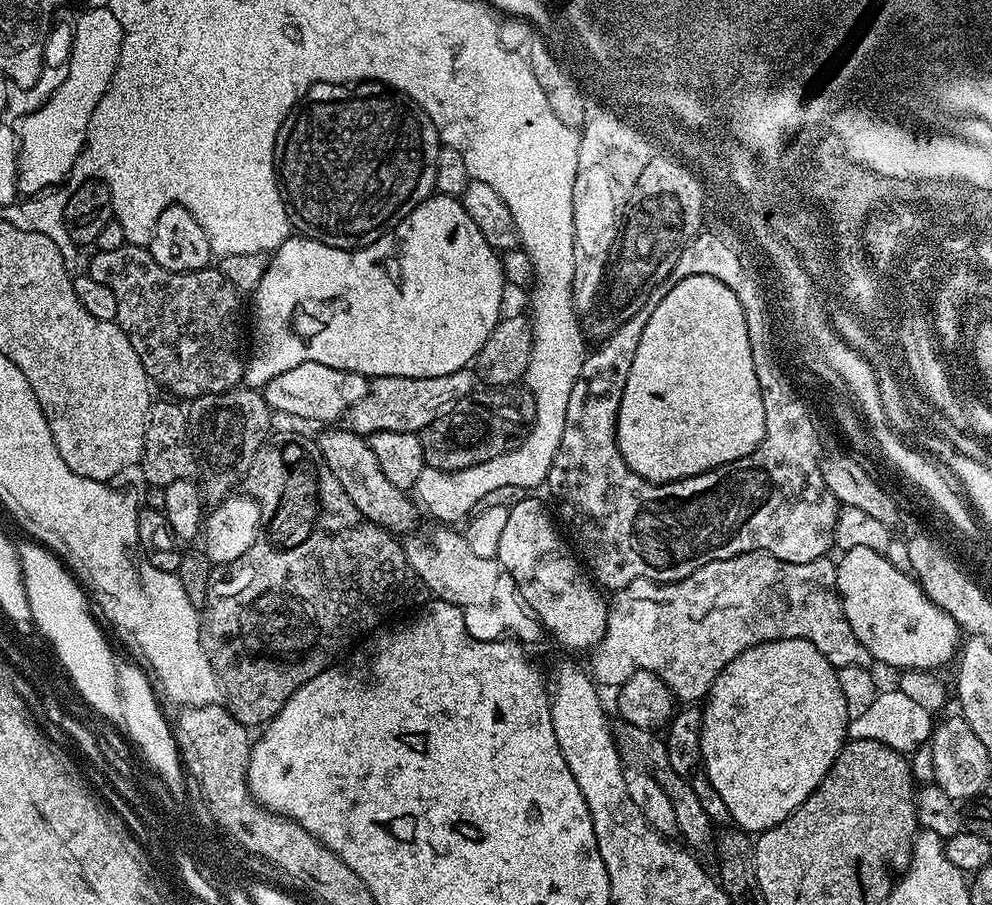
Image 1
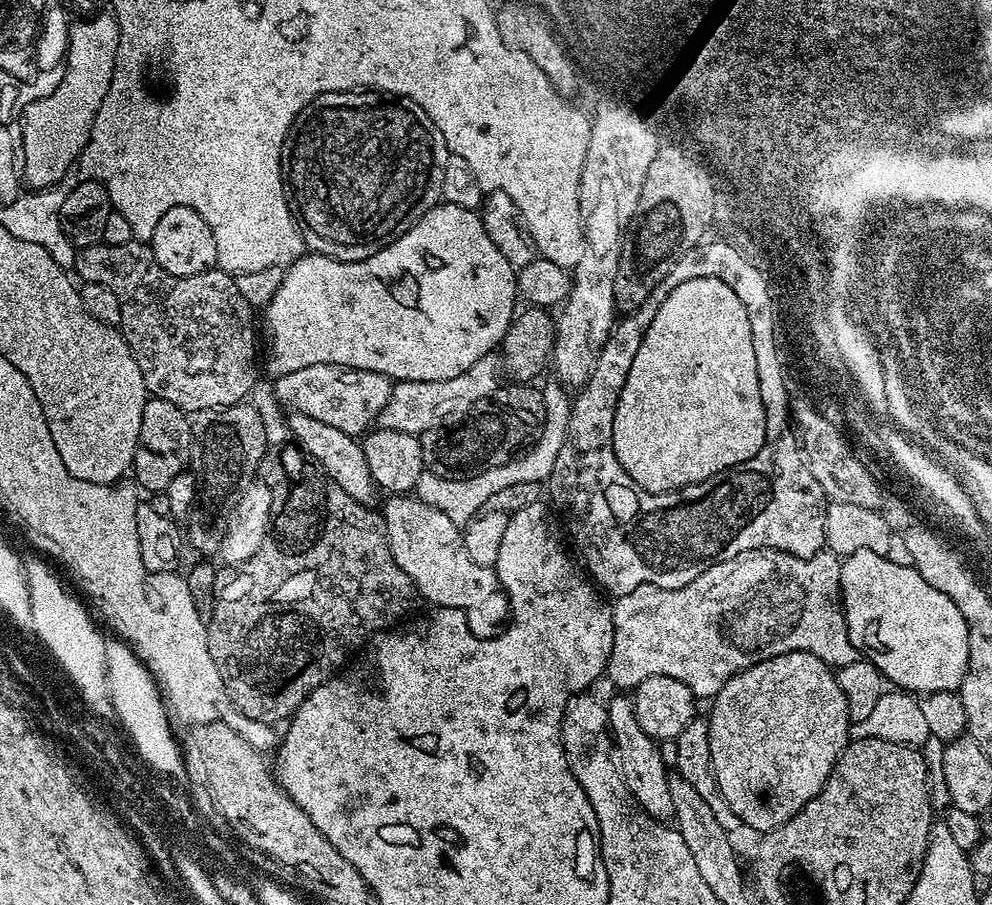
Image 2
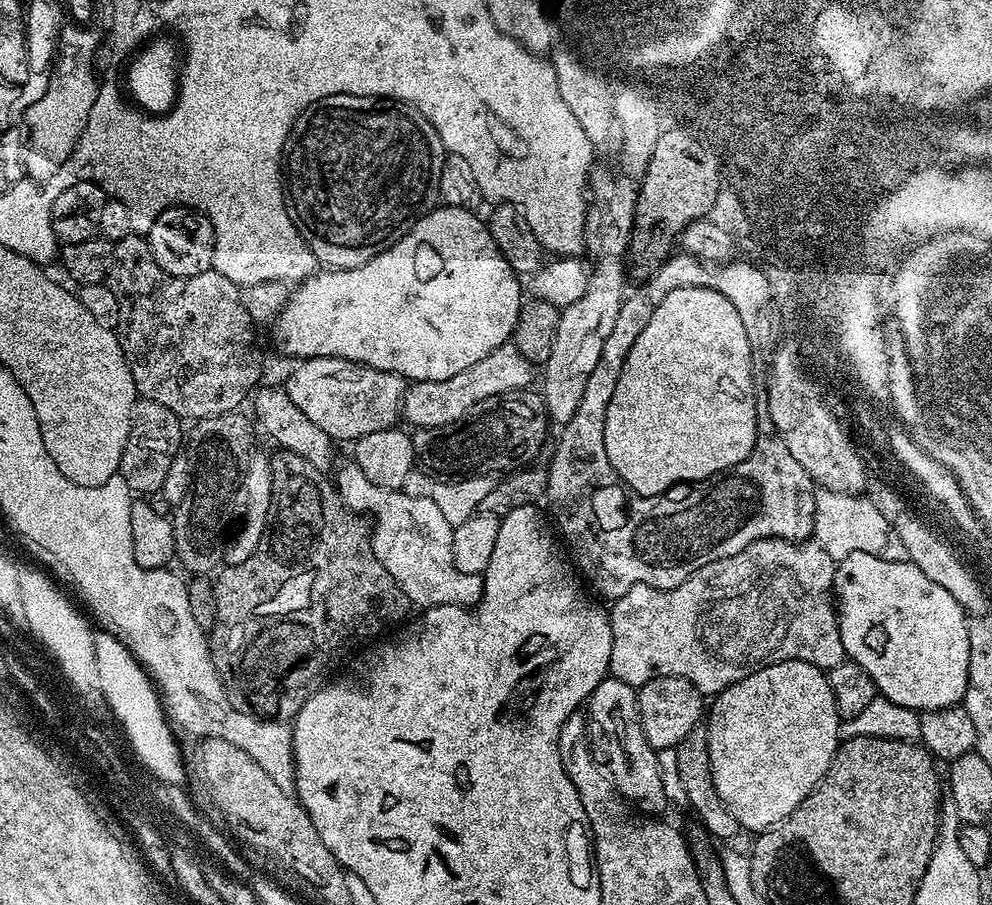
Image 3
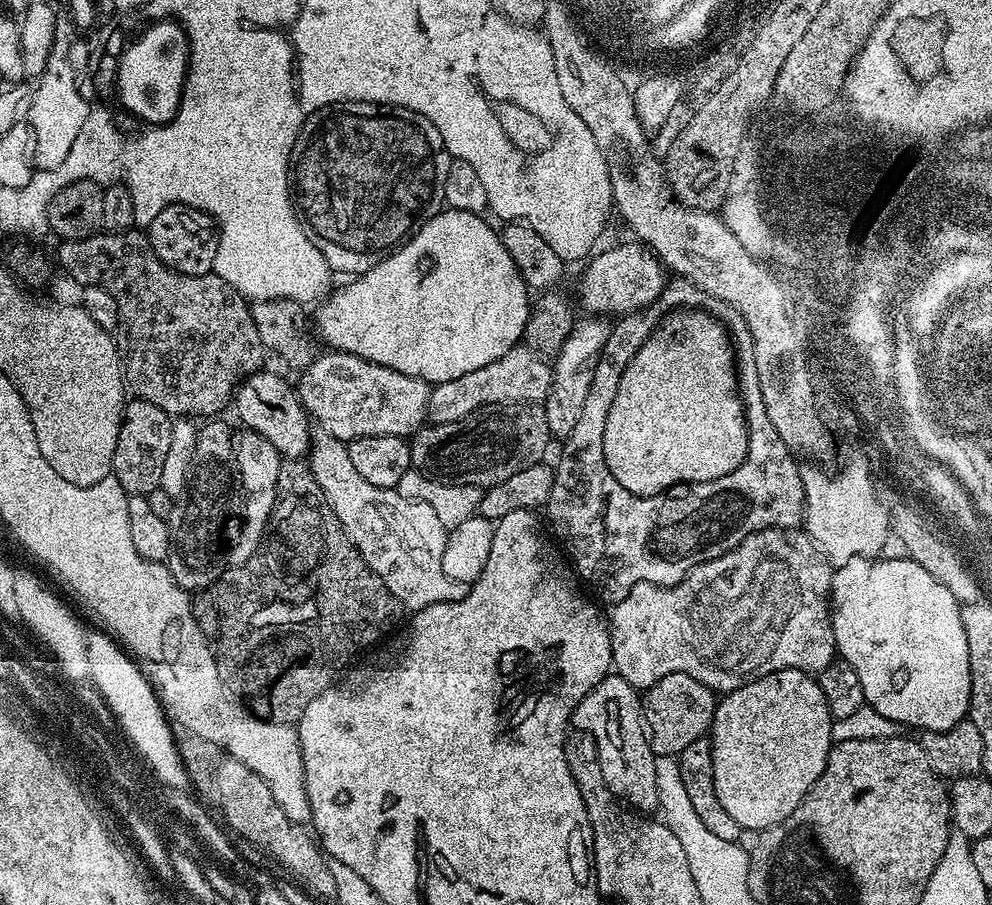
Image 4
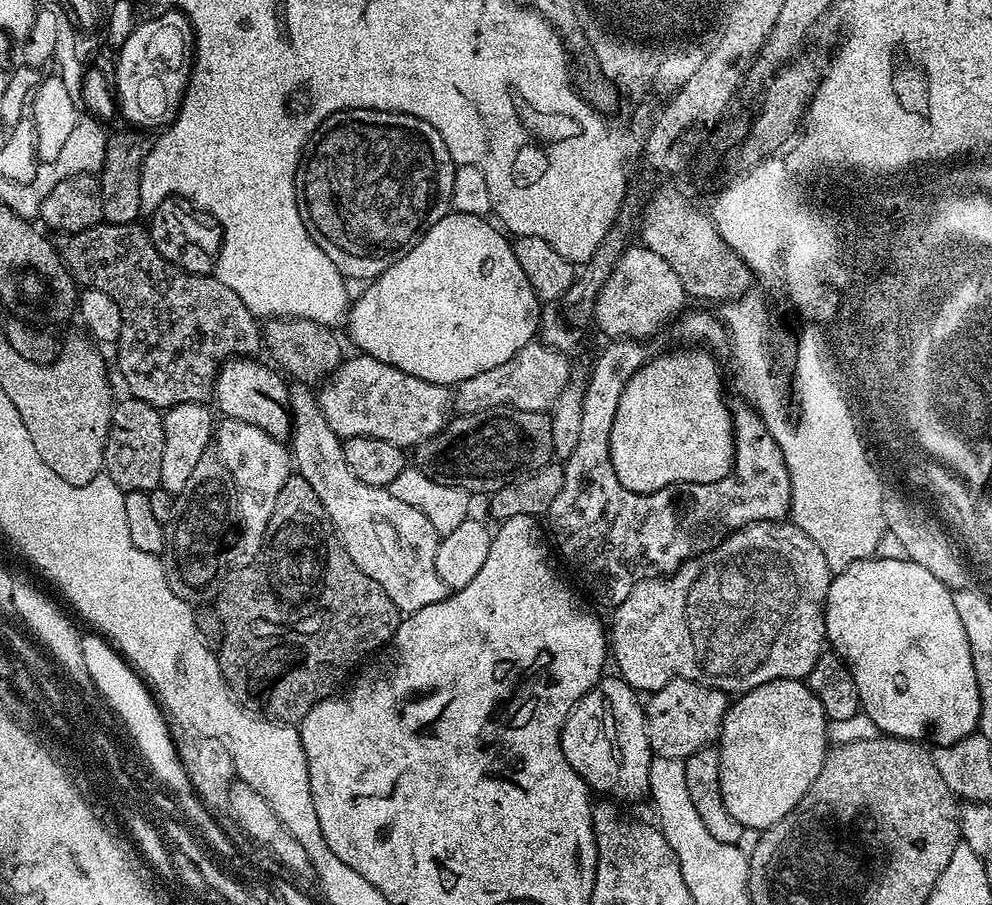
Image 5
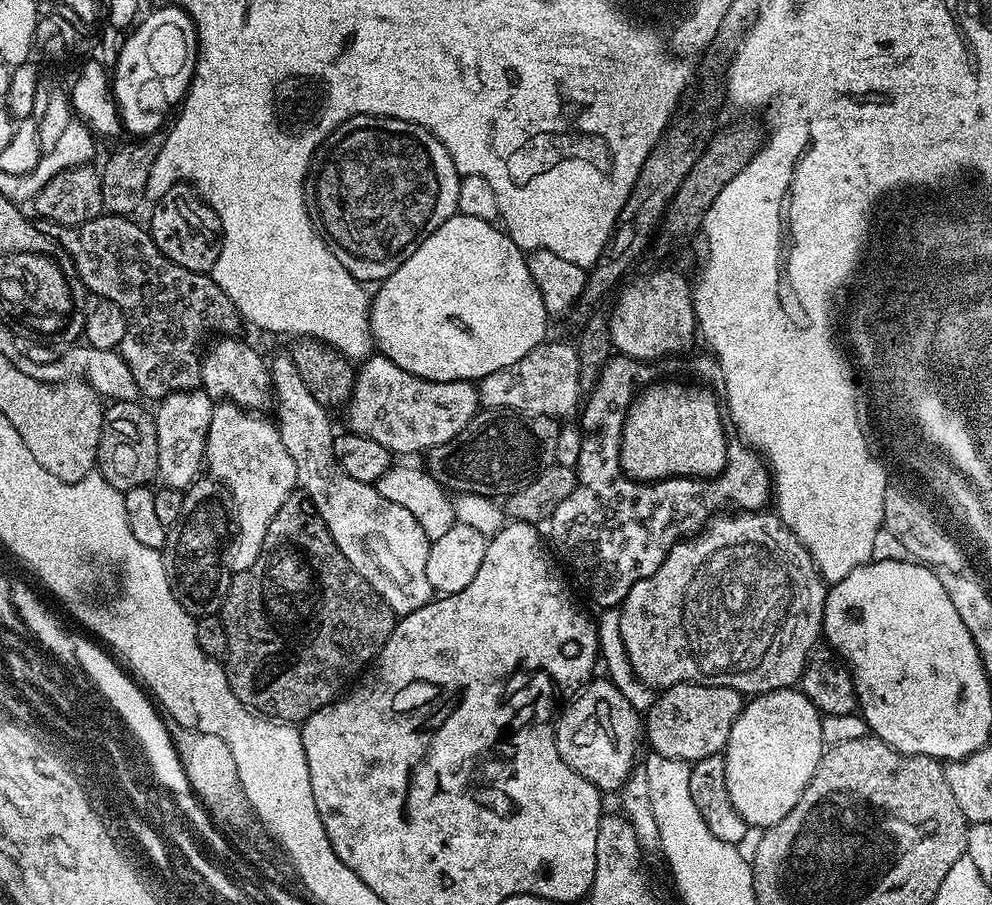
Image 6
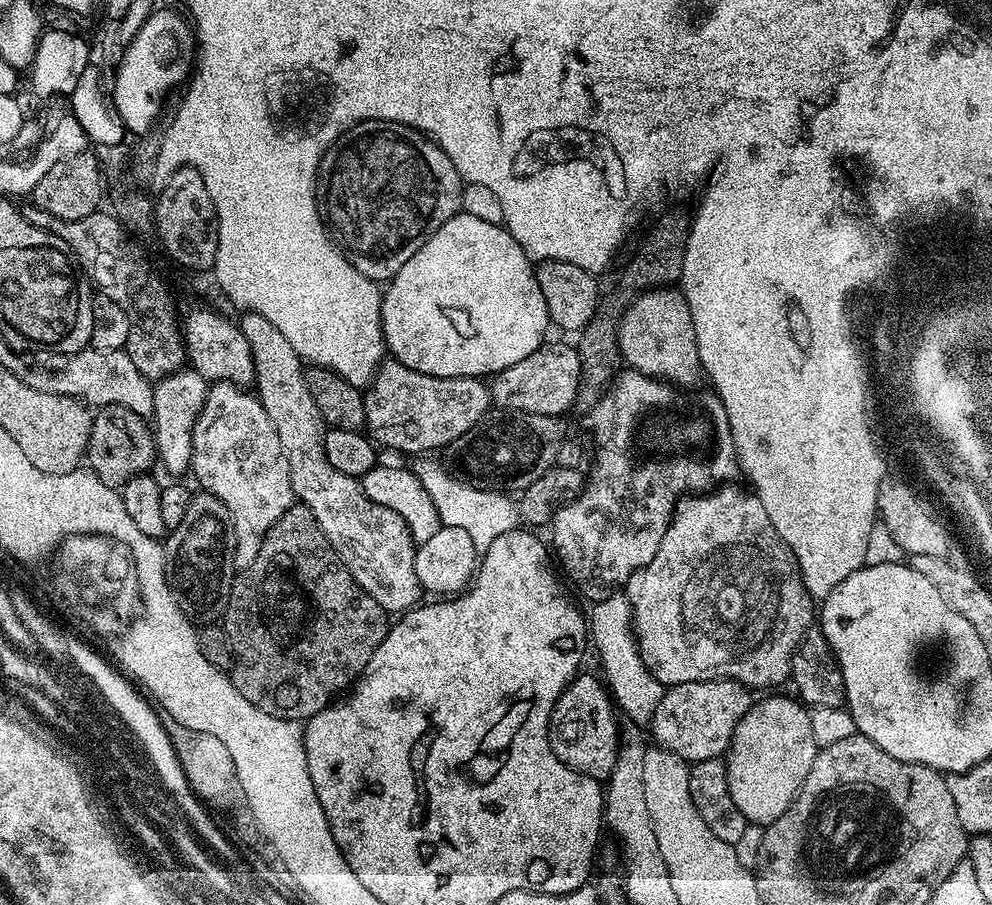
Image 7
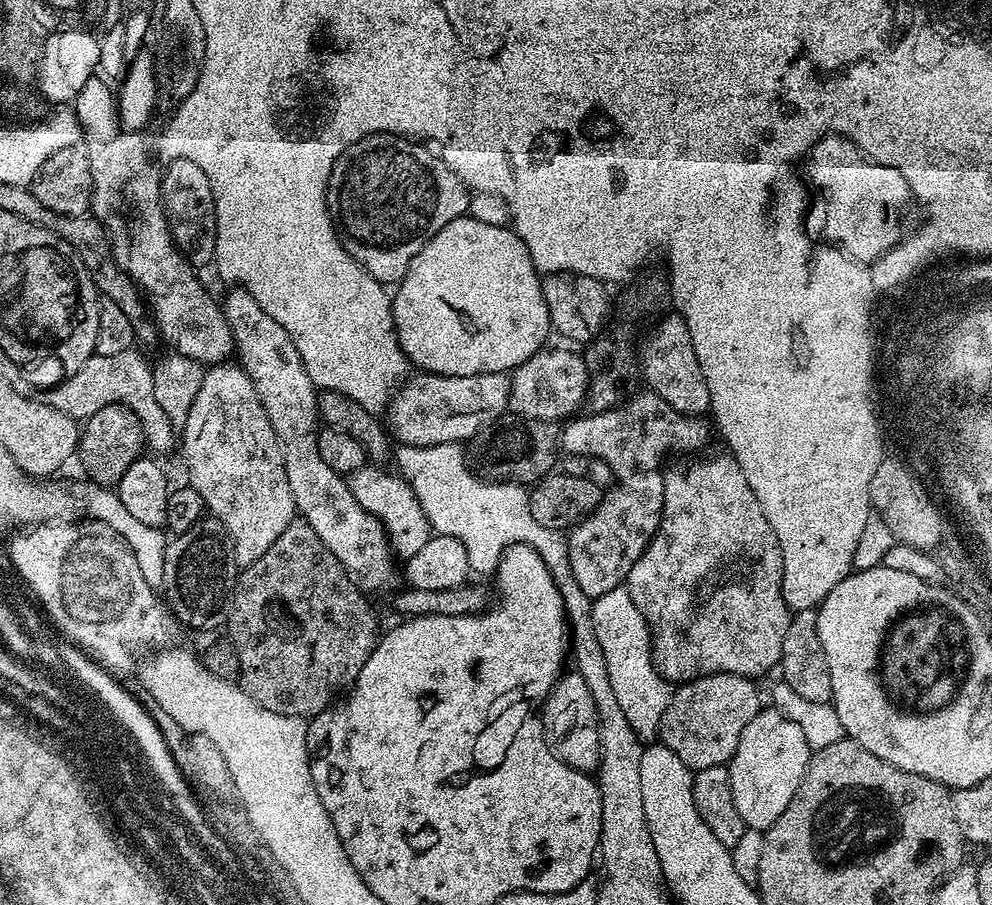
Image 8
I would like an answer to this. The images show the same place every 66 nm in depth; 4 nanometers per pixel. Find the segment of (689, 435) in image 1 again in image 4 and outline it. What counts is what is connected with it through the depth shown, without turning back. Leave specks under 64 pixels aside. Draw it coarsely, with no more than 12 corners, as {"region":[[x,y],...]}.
{"region":[[665,315],[618,382],[610,474],[659,496],[748,449],[728,332]]}

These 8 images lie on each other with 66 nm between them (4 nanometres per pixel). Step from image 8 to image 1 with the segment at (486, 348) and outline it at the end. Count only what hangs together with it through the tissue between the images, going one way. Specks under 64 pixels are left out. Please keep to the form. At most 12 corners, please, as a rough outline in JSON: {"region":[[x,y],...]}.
{"region":[[433,194],[364,248],[299,234],[254,293],[243,387],[322,362],[468,368],[501,253]]}

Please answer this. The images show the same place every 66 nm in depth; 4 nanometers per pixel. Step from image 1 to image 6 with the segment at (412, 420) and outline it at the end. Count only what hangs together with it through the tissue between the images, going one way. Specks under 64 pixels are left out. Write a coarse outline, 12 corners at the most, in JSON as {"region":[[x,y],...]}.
{"region":[[542,343],[479,381],[481,405],[561,418],[582,400],[580,356]]}

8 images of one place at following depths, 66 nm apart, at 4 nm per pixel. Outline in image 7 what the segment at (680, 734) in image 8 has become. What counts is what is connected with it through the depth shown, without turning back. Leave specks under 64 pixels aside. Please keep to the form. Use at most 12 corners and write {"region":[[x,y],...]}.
{"region":[[733,680],[665,687],[655,747],[725,755],[754,696]]}

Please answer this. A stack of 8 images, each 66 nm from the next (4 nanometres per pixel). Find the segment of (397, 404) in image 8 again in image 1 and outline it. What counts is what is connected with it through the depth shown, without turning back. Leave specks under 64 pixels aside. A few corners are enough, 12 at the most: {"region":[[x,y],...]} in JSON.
{"region":[[302,362],[262,390],[273,413],[347,417],[369,377]]}

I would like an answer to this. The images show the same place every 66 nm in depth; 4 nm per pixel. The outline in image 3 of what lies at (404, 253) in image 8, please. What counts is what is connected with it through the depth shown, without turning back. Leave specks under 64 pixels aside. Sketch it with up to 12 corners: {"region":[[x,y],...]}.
{"region":[[322,98],[284,144],[288,213],[357,268],[441,203],[406,102]]}

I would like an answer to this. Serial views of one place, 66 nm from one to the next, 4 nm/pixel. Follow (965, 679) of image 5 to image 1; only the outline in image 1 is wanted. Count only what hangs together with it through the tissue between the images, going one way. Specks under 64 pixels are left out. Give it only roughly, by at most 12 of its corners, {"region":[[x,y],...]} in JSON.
{"region":[[836,564],[850,630],[895,670],[953,663],[962,630],[905,569]]}

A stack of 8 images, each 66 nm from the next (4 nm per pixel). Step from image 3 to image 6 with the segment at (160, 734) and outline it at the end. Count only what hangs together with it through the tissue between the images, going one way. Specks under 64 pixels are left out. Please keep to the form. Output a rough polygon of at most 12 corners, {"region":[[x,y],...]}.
{"region":[[95,639],[76,652],[148,744],[168,788],[187,778],[157,705]]}

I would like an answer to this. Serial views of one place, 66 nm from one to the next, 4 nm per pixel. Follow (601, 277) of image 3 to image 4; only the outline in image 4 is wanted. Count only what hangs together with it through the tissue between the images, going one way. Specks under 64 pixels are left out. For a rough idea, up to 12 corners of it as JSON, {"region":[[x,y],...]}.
{"region":[[579,319],[553,359],[542,407],[555,439],[574,430],[611,325]]}

